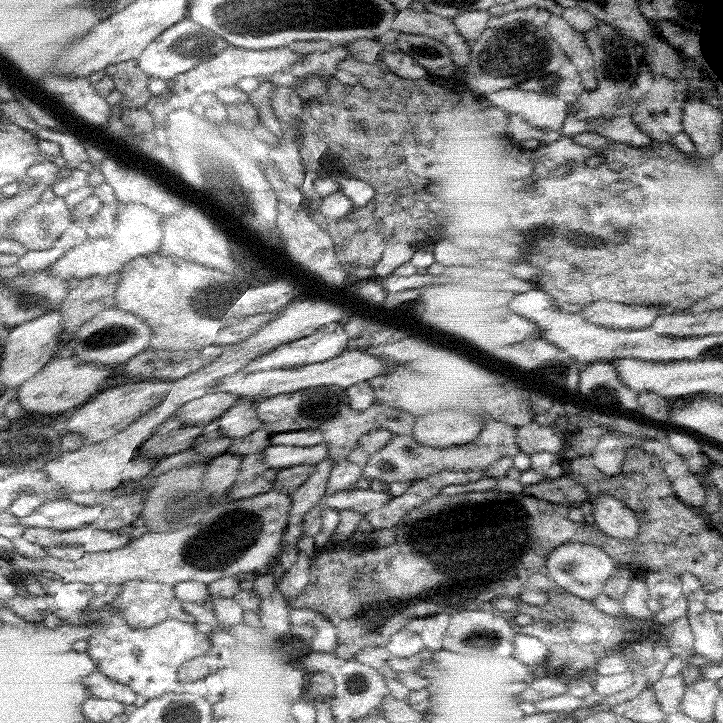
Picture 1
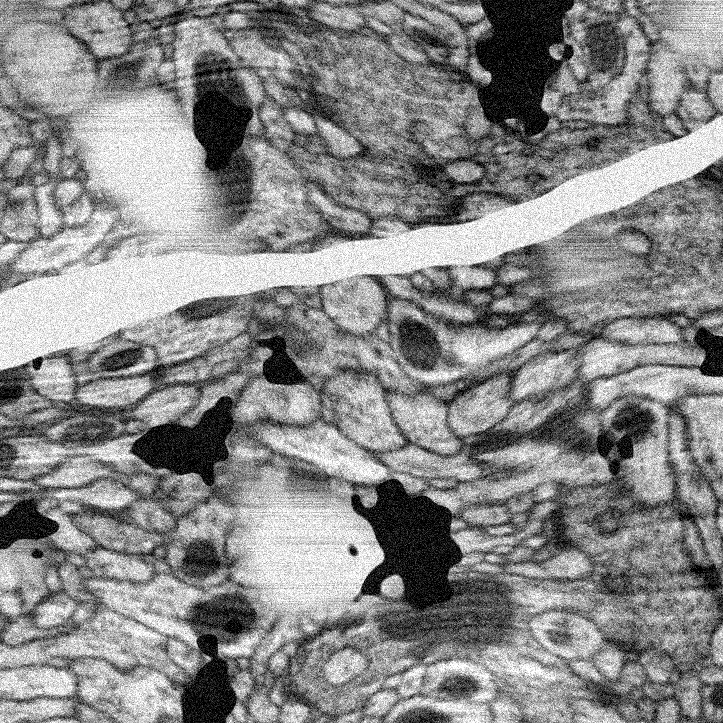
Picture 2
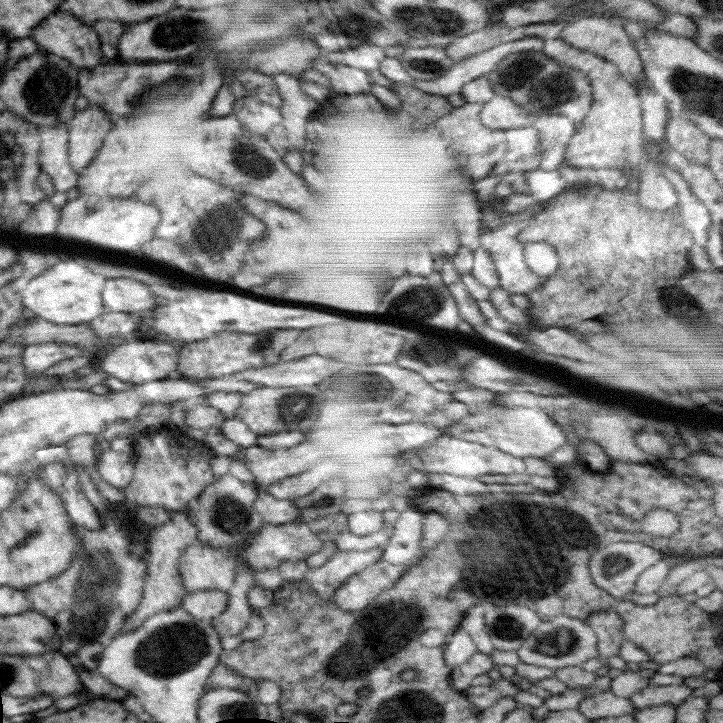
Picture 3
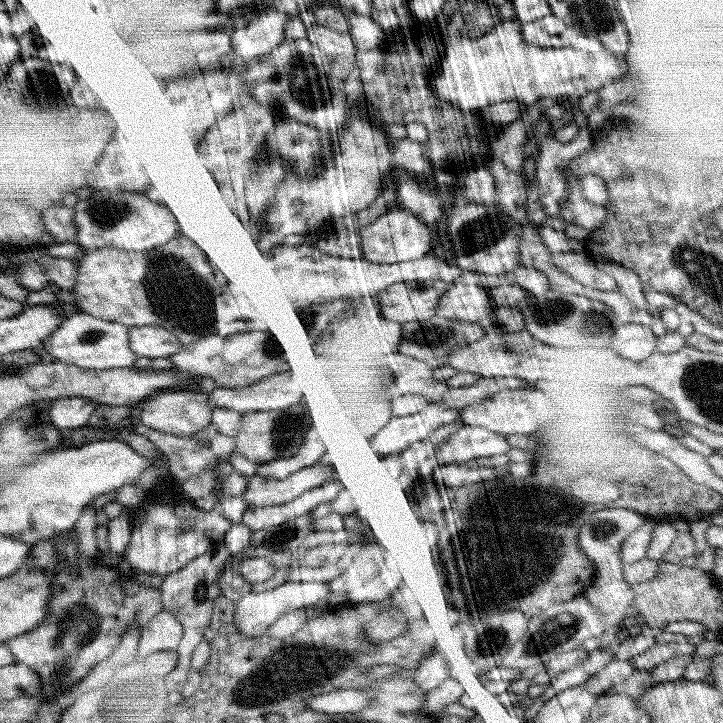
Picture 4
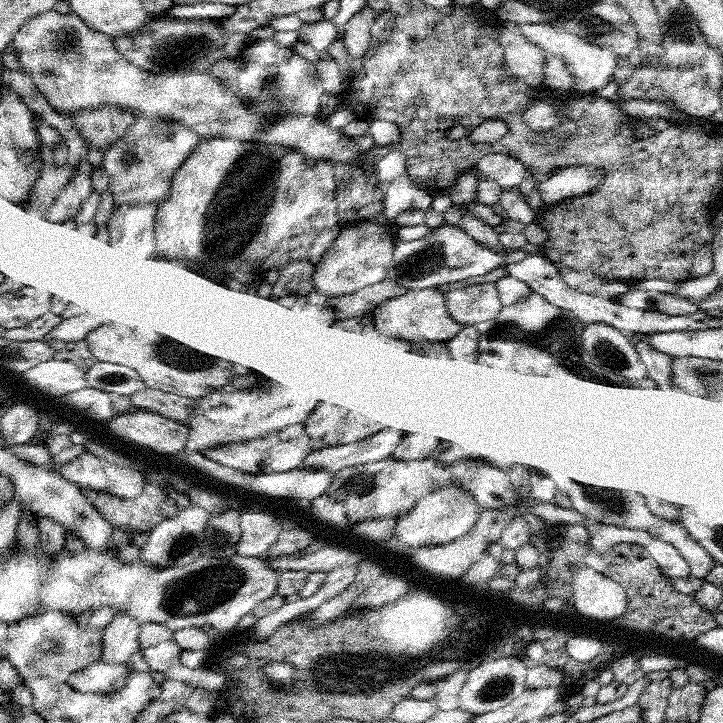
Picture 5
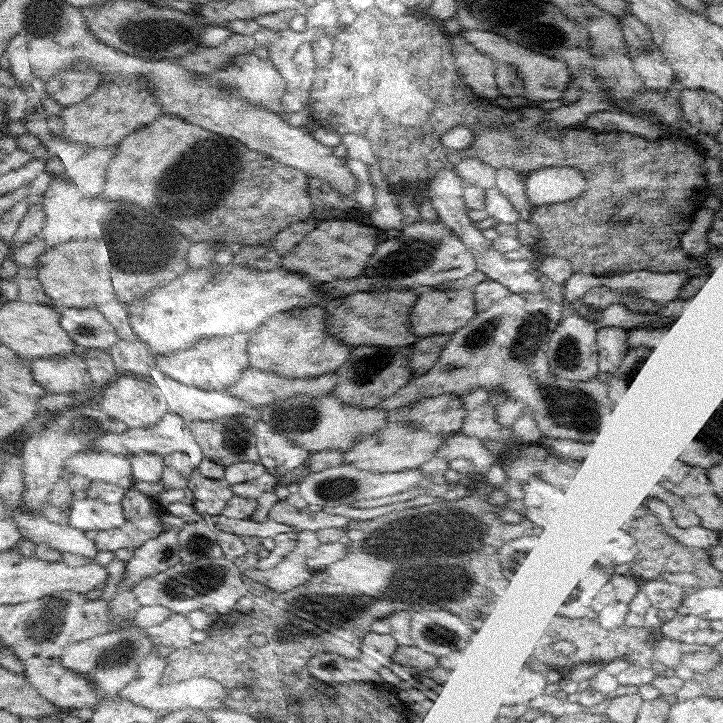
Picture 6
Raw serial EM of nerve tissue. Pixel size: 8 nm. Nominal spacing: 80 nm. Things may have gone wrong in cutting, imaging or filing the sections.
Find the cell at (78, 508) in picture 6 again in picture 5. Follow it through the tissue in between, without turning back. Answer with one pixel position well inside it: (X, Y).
(87, 470)

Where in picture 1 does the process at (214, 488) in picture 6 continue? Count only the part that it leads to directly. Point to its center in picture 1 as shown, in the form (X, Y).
(255, 480)

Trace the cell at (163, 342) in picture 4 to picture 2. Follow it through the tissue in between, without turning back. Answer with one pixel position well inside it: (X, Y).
(119, 359)

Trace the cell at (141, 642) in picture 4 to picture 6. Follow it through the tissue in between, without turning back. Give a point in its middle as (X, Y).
(219, 582)

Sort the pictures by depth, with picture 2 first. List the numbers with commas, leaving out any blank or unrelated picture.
2, 1, 5, 6, 3, 4

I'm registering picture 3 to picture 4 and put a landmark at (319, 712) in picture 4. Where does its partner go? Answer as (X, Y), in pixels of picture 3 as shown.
(400, 680)

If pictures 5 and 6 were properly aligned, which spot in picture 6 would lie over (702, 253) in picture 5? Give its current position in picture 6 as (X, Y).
(689, 244)

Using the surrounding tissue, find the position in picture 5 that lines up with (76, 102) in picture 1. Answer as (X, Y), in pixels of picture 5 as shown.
(115, 15)

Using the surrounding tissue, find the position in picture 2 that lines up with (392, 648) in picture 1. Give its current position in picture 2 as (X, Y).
(372, 713)

